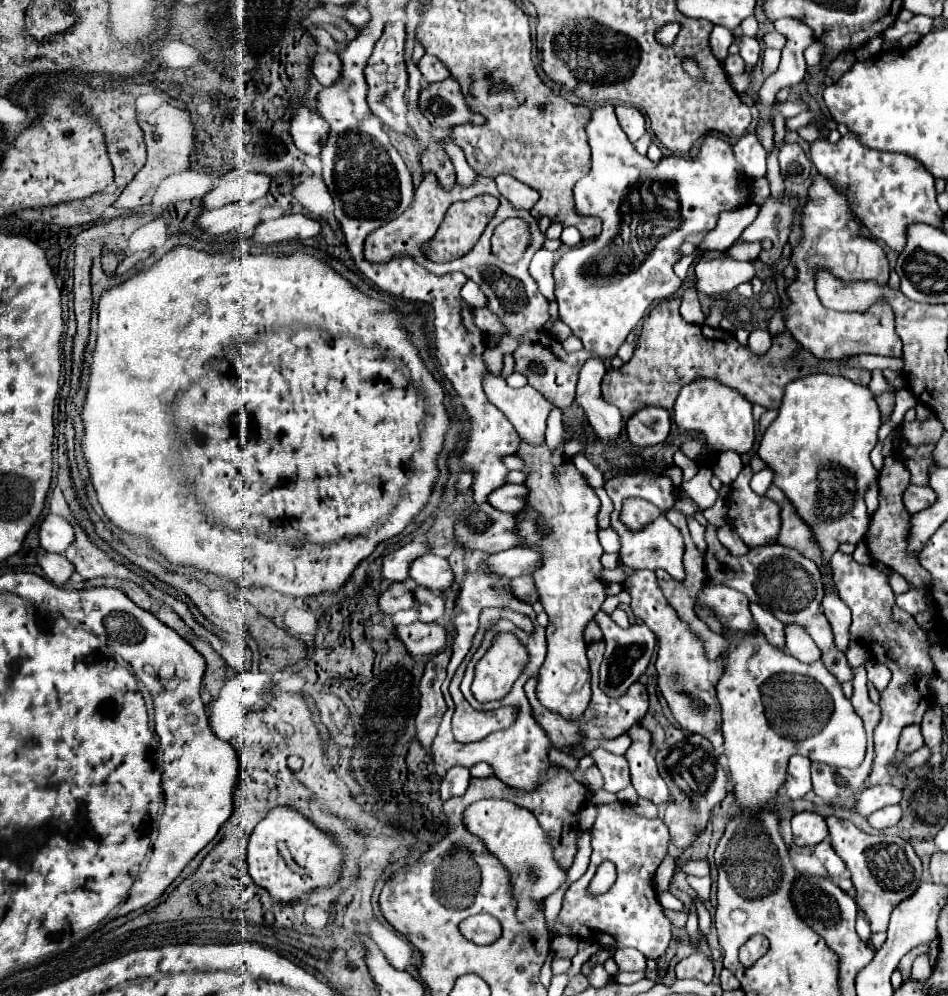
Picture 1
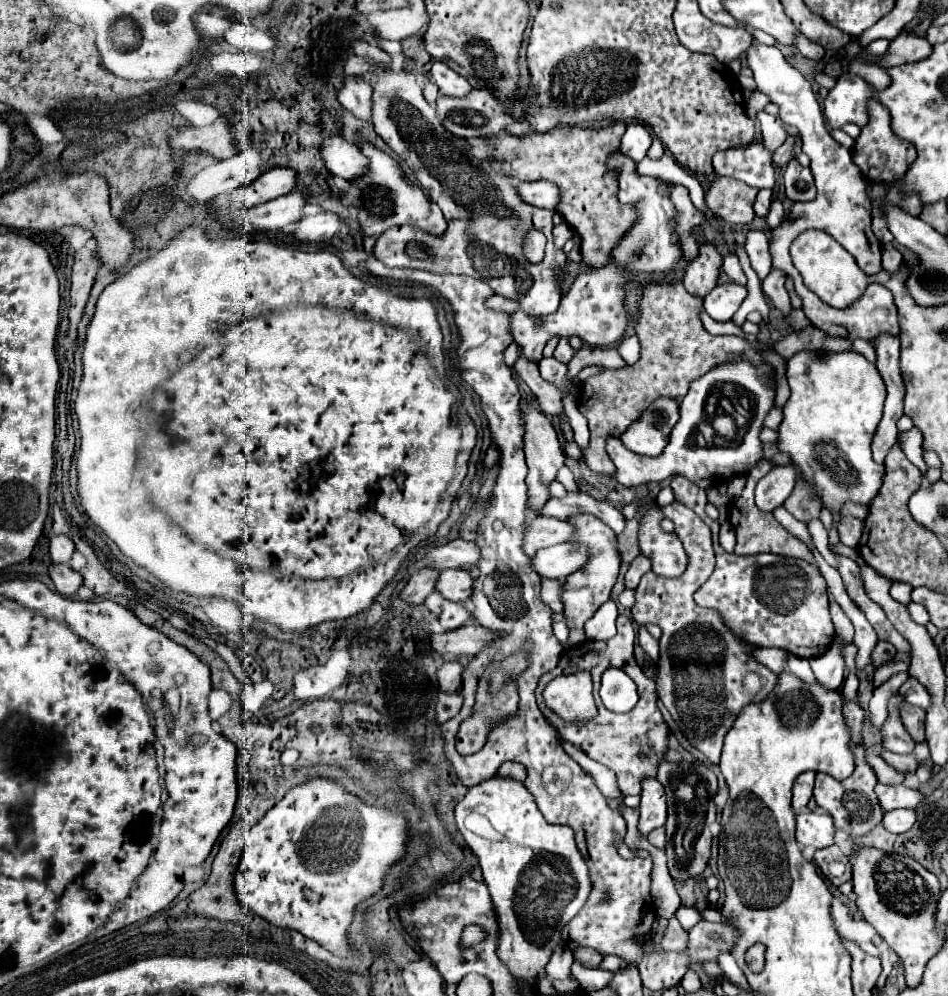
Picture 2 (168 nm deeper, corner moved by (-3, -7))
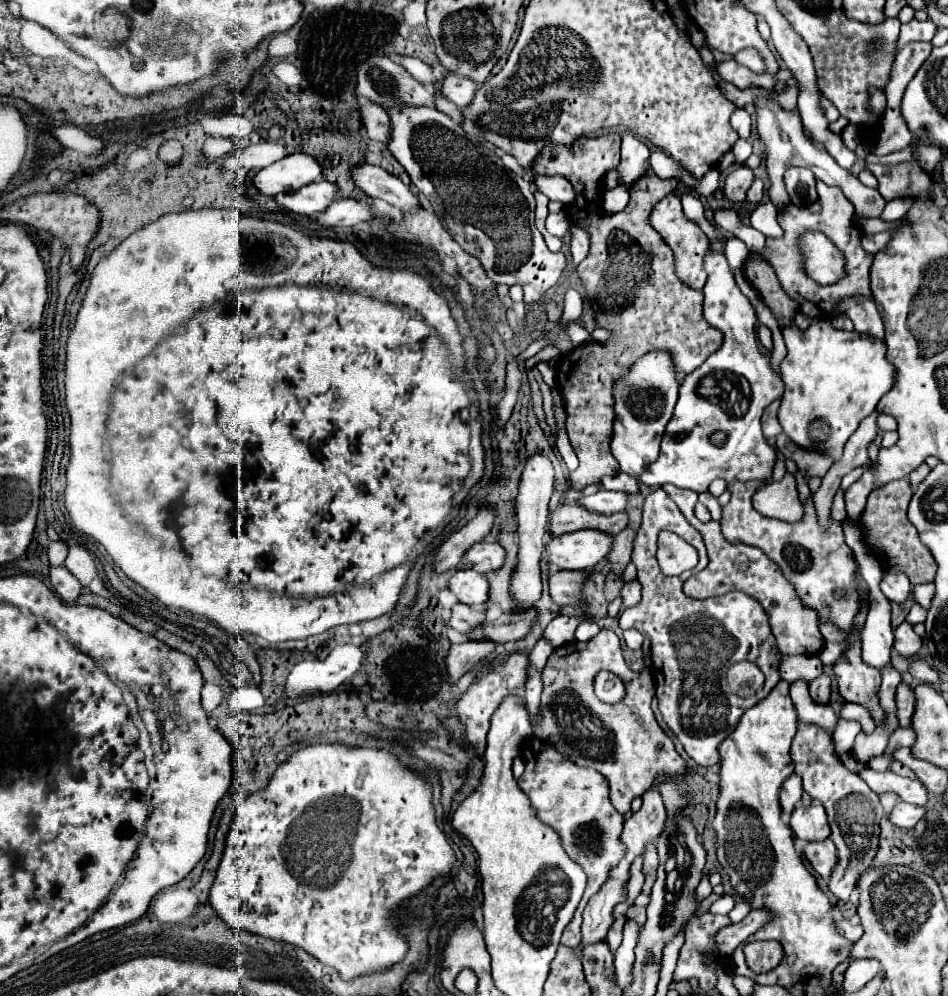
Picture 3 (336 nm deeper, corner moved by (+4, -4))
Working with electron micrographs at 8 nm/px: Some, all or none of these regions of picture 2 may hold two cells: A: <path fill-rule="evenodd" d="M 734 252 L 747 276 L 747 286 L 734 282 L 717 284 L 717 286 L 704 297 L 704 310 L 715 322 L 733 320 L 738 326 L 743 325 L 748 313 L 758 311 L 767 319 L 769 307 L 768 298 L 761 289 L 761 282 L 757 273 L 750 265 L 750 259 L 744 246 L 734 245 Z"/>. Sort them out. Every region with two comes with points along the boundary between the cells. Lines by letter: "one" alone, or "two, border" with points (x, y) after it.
A: two, border (746, 286), (746, 295), (734, 313), (733, 320)

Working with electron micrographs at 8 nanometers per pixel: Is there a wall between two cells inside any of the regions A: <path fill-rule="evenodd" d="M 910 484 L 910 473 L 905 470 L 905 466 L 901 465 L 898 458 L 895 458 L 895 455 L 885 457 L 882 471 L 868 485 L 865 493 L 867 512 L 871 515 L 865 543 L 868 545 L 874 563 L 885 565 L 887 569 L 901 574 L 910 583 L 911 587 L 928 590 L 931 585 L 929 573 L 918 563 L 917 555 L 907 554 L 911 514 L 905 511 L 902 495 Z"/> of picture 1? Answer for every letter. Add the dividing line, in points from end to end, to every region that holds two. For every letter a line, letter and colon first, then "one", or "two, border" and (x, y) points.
A: two, border (878, 476), (878, 506), (873, 515)

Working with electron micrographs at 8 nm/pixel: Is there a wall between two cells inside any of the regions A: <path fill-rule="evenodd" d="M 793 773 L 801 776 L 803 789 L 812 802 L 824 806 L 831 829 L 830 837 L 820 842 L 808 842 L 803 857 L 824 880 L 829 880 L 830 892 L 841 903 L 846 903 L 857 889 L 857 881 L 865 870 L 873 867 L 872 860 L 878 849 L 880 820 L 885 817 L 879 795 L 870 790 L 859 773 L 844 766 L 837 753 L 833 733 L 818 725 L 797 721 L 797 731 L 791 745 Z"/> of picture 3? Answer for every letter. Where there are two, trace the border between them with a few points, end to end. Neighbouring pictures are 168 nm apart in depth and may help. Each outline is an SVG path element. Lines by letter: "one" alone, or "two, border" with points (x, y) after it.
A: two, border (830, 837), (836, 848), (836, 862), (829, 879)

